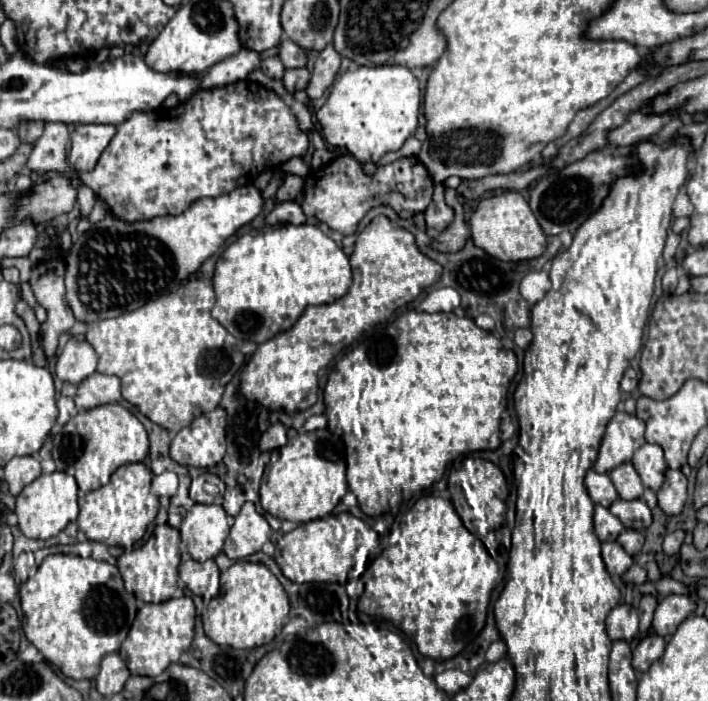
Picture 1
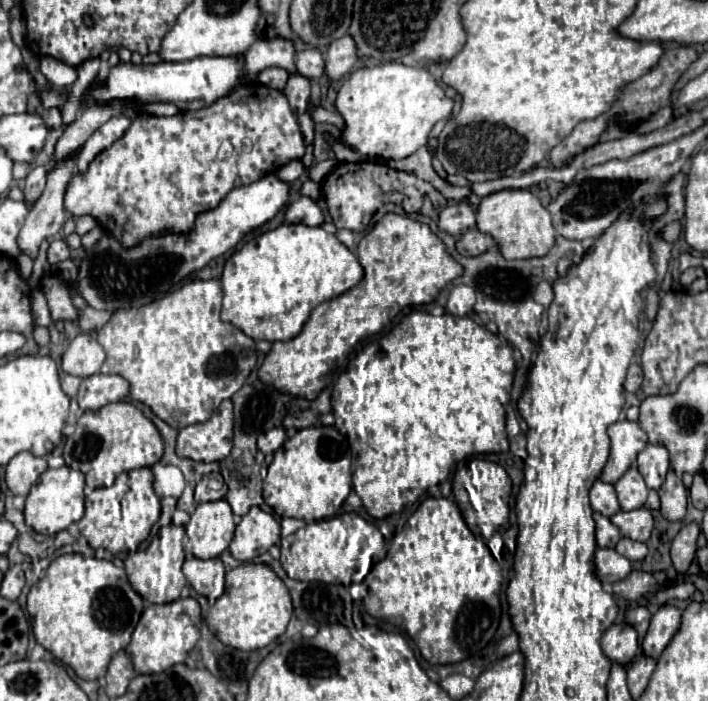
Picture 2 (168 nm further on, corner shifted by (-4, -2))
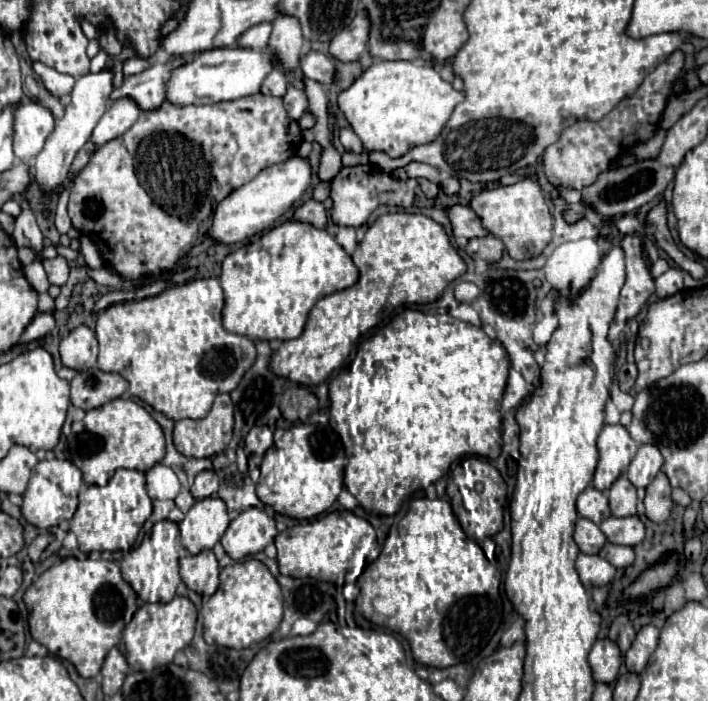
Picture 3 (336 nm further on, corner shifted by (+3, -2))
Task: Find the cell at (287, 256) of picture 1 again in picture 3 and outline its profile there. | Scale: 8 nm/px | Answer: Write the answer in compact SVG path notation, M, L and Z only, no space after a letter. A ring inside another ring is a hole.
M286 221L264 233L258 241L236 249L224 259L220 273L220 283L224 289L222 325L230 333L238 333L260 341L296 339L304 329L308 311L318 299L342 291L354 285L356 281L358 281L358 269L352 263L352 257L336 243L336 239L328 231L316 229L314 225L300 221Z

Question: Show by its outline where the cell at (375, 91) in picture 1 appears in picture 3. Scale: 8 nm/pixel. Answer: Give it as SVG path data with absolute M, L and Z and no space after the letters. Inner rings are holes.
M374 61L338 95L338 107L366 151L384 151L390 157L398 157L414 145L434 141L462 99L464 93L442 81L431 62Z

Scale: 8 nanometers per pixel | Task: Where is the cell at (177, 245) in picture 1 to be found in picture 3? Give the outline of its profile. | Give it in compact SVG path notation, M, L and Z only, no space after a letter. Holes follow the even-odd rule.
M292 155L284 163L262 169L250 183L232 191L218 203L212 217L212 227L208 229L208 237L214 239L216 243L232 245L264 229L270 229L272 223L302 197L308 183L310 183L310 165L306 159L300 159L296 155Z

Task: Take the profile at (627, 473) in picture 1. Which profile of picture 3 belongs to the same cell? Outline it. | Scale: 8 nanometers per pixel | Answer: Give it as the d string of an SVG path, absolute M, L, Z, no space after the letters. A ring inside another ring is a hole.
M622 473L612 487L606 491L608 493L608 501L610 501L610 509L614 517L628 517L628 515L636 515L636 487L628 481L628 477Z

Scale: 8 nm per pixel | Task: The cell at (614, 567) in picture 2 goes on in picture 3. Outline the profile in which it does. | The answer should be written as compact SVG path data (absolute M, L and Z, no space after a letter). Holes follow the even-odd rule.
M580 553L576 559L576 571L580 575L580 581L584 583L586 589L592 587L602 587L608 585L614 579L616 567L610 565L606 559L602 559L600 555L586 555Z

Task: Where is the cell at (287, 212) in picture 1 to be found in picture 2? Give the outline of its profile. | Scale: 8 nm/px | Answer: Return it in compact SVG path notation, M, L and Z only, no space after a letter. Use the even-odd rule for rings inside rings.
M301 197L299 201L291 203L287 213L285 213L285 221L287 223L303 223L303 225L323 225L325 217L323 217L323 211L321 207L309 199L309 197Z

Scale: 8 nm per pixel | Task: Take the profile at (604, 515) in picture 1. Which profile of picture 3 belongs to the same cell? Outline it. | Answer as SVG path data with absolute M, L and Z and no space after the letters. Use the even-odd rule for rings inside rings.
M580 517L576 521L574 541L576 541L576 545L580 547L582 553L598 553L604 547L606 537L604 537L604 533L600 531L600 527L596 523Z

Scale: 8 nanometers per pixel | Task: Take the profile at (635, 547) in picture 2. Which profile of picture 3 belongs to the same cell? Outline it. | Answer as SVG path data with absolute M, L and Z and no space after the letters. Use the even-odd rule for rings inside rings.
M606 543L604 549L598 553L600 557L604 557L606 561L610 561L614 567L628 567L634 563L636 553L632 547L626 545L614 545L614 543Z

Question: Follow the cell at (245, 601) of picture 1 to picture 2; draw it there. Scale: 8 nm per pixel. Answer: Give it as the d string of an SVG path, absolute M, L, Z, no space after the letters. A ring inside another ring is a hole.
M241 563L227 573L227 589L219 601L209 609L205 621L211 633L225 645L253 651L269 645L285 633L293 615L293 605L285 583L263 563Z

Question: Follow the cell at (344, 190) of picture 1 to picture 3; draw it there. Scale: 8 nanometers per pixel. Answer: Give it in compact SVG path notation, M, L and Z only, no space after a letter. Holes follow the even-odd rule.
M372 163L344 167L330 181L330 197L334 201L332 209L330 209L332 221L336 225L344 225L344 227L360 227L368 221L374 207L378 207L382 203L408 209L414 201L414 187L416 187L416 181L410 181L410 179L400 181L400 179L394 179L390 173L384 173L384 171L380 177L380 169L376 169L376 165L372 165Z

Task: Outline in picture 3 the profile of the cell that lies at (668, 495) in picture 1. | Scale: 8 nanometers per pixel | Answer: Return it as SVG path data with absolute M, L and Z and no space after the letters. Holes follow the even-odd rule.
M660 471L654 481L646 487L646 497L644 497L644 505L646 505L646 517L654 523L664 523L674 507L672 501L672 487L668 483L668 477Z

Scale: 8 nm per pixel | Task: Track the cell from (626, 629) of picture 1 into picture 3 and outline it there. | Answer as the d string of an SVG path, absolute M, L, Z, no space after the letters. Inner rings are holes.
M598 639L588 655L588 663L592 667L592 673L594 673L594 679L598 683L614 683L618 673L620 673L620 667L622 667L622 651L618 647L616 641L612 639Z

